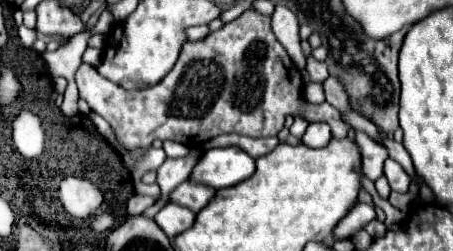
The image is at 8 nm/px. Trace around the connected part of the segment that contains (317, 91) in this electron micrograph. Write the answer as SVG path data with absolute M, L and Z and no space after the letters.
M309 83L304 88L305 95L308 101L312 103L322 103L325 101L322 84L320 83Z

